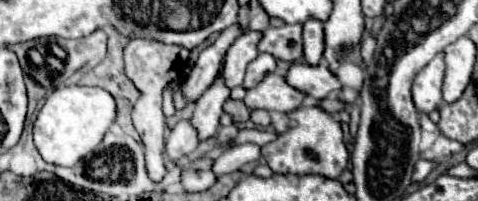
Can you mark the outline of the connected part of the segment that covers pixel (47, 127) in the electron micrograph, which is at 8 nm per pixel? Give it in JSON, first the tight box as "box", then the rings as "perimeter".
{"box":[34,86,118,166],"perimeter":[[[64,86],[52,92],[36,118],[34,144],[42,158],[58,166],[74,166],[84,160],[104,138],[106,130],[118,116],[116,100],[102,88],[88,86]]]}

